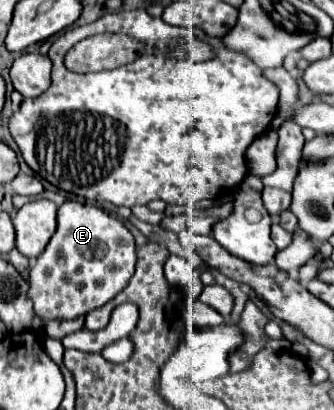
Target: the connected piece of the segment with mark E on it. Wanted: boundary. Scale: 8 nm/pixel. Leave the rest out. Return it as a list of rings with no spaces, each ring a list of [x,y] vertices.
[[[66,200],[58,208],[58,230],[30,270],[30,294],[34,312],[44,320],[84,316],[114,298],[134,274],[134,236],[108,212]]]

